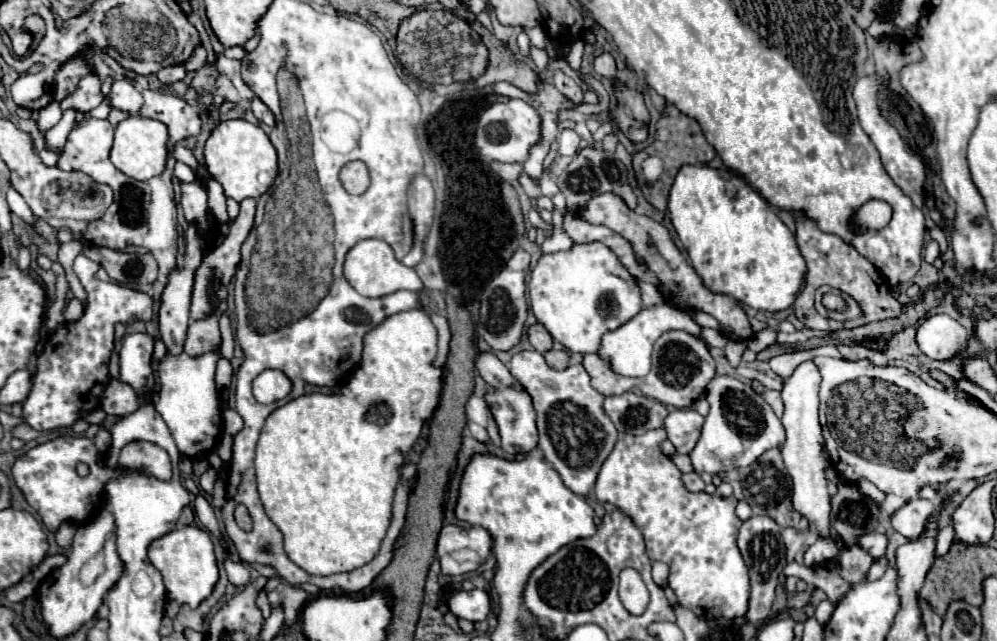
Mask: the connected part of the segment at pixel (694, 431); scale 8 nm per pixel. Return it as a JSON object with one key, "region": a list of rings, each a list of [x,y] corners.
{"region":[[[672,410],[664,420],[664,430],[668,434],[668,440],[674,444],[674,448],[680,454],[690,454],[690,450],[696,446],[700,432],[702,432],[704,418],[690,410]]]}

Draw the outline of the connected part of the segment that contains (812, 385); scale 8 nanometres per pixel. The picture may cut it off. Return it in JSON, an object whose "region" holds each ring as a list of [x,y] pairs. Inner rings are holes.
{"region":[[[802,362],[794,374],[786,380],[782,388],[784,414],[780,418],[786,440],[780,446],[780,454],[792,478],[792,506],[800,512],[810,524],[816,526],[822,538],[830,536],[830,494],[826,488],[824,468],[830,466],[830,458],[822,444],[822,432],[818,422],[818,388],[820,388],[820,372],[814,362]]]}

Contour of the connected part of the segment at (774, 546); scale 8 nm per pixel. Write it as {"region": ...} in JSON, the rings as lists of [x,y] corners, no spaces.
{"region":[[[752,516],[740,526],[738,532],[738,550],[748,566],[748,576],[750,576],[750,600],[748,600],[748,612],[746,612],[746,622],[757,624],[766,622],[771,614],[772,602],[776,596],[776,586],[778,586],[778,576],[782,574],[786,566],[786,556],[784,556],[784,544],[780,542],[780,528],[778,524],[768,518],[768,516]]]}

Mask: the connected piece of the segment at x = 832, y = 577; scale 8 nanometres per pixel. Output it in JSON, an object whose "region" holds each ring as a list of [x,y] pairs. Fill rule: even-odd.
{"region":[[[792,562],[788,564],[788,568],[783,571],[786,577],[799,576],[800,580],[820,588],[826,592],[826,596],[838,604],[840,598],[850,590],[850,586],[840,578],[838,570],[834,566],[828,566],[828,564],[822,564],[822,566],[804,566]],[[786,571],[786,572],[785,572]]]}

